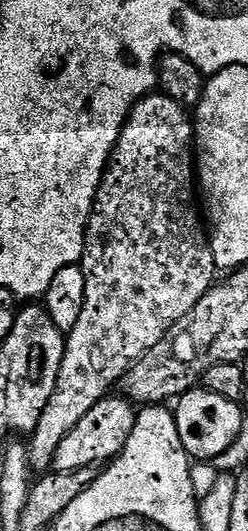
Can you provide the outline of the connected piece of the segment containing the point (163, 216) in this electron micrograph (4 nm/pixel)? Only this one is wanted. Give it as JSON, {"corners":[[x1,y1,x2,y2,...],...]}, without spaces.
{"corners":[[150,94,137,101,131,110,129,117,125,119,123,130,119,134,117,144,113,147,113,153,109,155,109,165,105,168,105,173,101,179,101,185,97,191,97,197,93,203,93,213,89,216,89,227,85,230,85,252,81,255,79,265,85,275,85,297,83,306,79,314,79,322,67,333,65,338,65,357,59,366,59,378,55,382,55,390,51,394,51,402,47,402,47,407,43,409,43,415,39,417,39,422,35,430,27,440,29,450,29,466,34,473,44,474,53,466,55,450,59,450,63,438,79,426,79,422,89,413,101,400,110,395,109,387,116,385,127,374,127,370,132,364,137,364,145,357,147,350,151,350,162,338,169,333,171,326,179,322,192,310,207,294,215,283,213,272,218,271,217,263,213,260,213,251,209,245,206,225,203,223,202,213,199,211,199,196,195,191,195,137,193,135,193,120,187,109,179,102,175,102,171,97,164,94]]}

